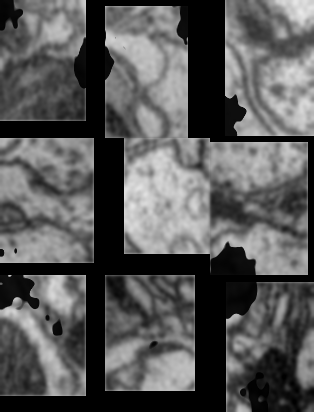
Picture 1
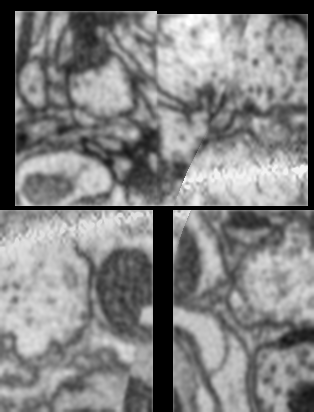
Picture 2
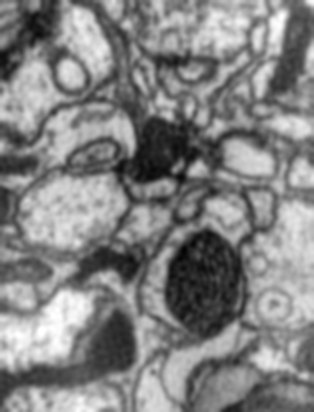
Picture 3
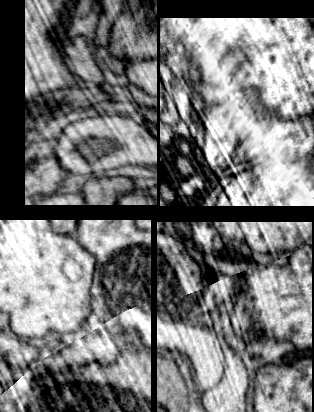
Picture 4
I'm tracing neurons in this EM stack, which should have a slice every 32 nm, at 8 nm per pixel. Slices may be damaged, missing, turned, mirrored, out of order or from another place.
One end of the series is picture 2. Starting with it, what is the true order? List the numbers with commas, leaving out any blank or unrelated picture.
2, 4, 1, 3

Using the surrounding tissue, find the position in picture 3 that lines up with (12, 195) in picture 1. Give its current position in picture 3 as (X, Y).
(72, 138)

